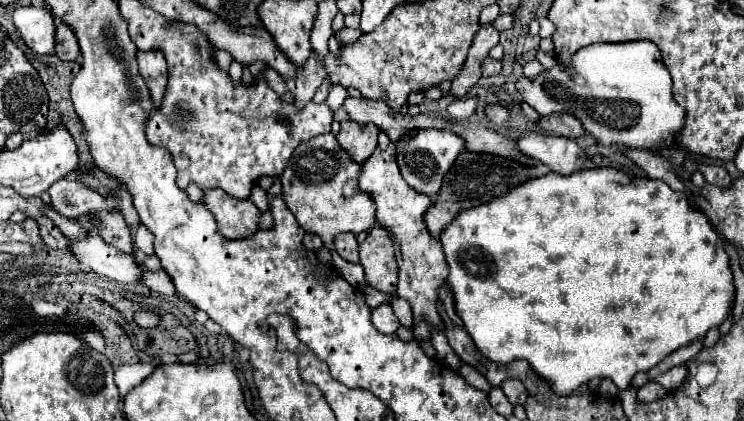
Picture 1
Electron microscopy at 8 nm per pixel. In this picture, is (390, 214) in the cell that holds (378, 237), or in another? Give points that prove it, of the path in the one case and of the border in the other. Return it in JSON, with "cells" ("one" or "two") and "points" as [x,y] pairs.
{"cells":"two","points":[[377,224],[384,225],[392,234],[393,248],[398,264],[397,287],[393,296]]}

